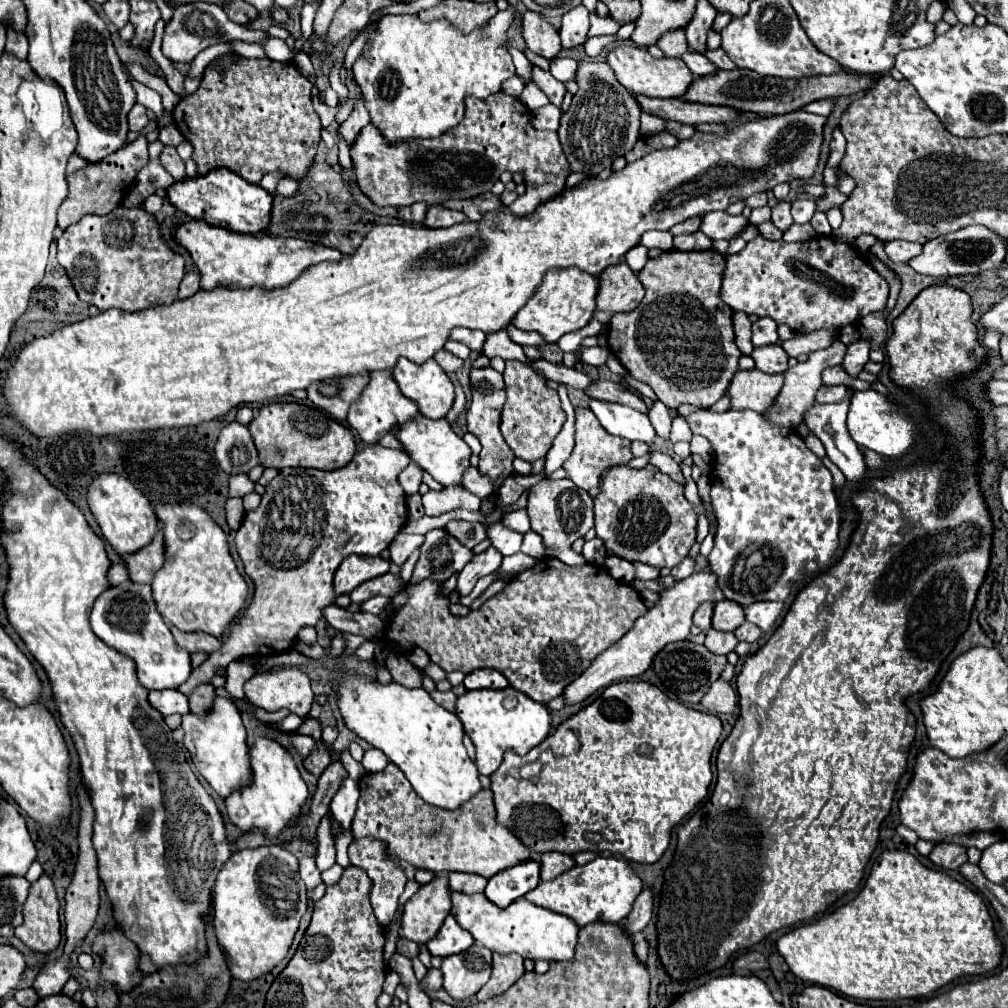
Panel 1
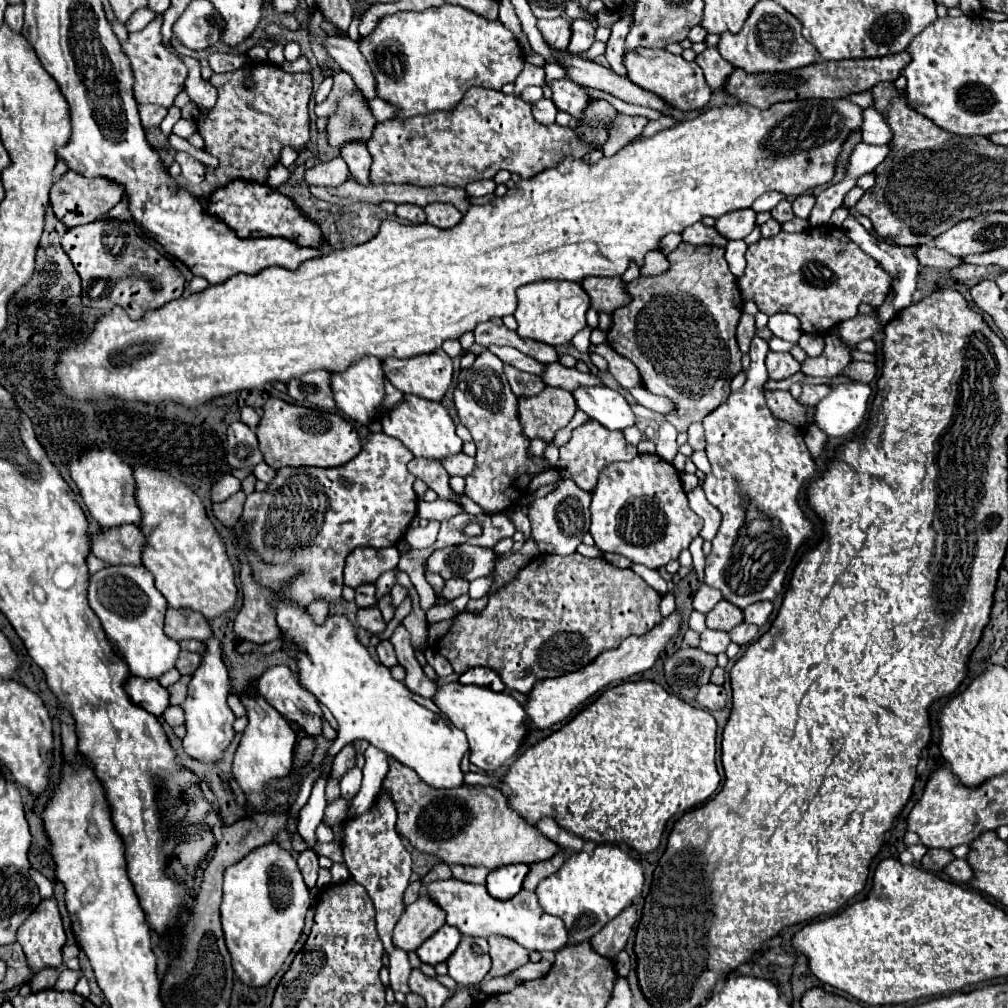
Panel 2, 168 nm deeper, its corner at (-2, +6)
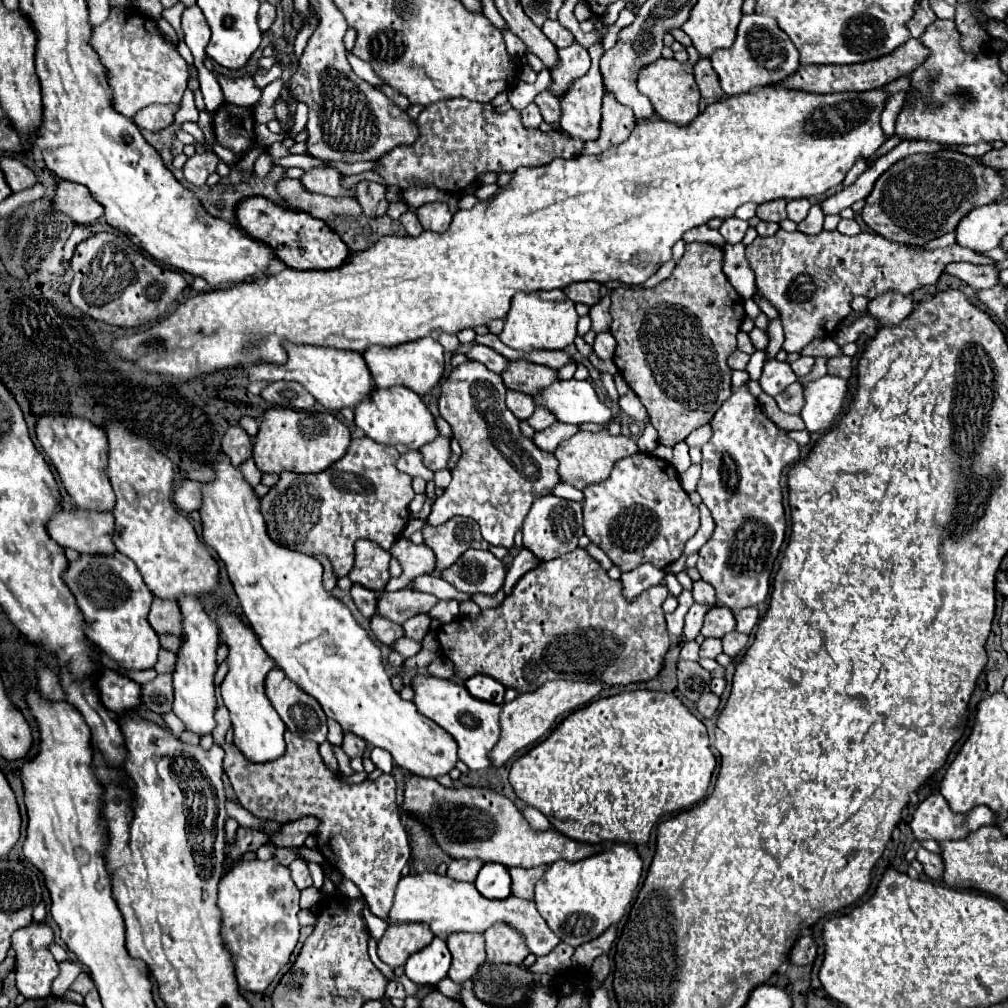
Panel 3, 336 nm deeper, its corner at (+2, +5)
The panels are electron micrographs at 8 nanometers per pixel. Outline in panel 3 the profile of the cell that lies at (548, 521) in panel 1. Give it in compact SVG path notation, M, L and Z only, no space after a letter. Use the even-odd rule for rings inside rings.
M555 495L539 497L533 501L525 523L523 523L523 547L529 549L537 559L551 561L573 549L577 549L579 537L583 537L583 511L581 503L559 499Z

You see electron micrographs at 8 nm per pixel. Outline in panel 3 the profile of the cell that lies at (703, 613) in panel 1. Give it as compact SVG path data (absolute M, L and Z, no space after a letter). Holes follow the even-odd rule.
M697 581L697 583L693 583L693 599L695 599L697 603L713 605L713 603L715 603L715 591L711 589L709 583Z

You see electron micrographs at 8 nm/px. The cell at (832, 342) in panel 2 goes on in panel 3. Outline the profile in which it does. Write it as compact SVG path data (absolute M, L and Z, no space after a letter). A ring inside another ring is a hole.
M799 357L797 361L793 361L793 363L789 363L789 365L791 365L793 373L795 373L797 379L799 379L799 377L807 375L807 373L813 369L813 363L815 363L813 357Z

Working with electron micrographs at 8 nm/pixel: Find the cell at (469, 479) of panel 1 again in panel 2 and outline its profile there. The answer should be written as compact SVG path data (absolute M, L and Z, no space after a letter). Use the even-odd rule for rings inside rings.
M463 452L459 456L451 456L451 458L443 460L441 464L445 466L449 476L463 476L465 478L465 476L469 476L475 470L475 458L467 456Z

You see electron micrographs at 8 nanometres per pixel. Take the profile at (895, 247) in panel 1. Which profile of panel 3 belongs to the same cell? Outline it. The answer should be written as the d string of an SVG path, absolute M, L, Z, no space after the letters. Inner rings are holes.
M951 263L951 265L947 265L945 271L959 277L961 281L965 281L975 291L989 289L989 287L995 287L999 283L999 269L997 269L995 263L989 263L989 265Z

